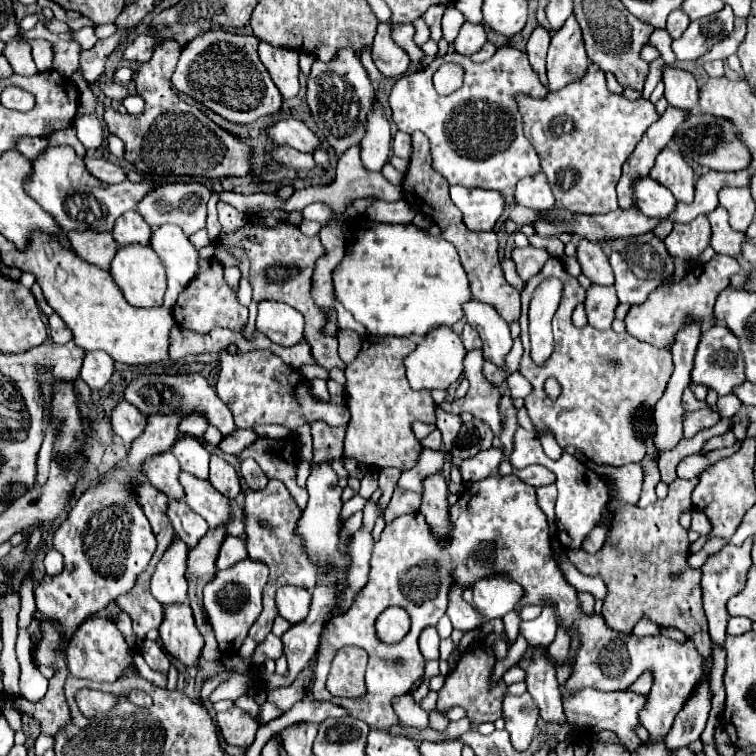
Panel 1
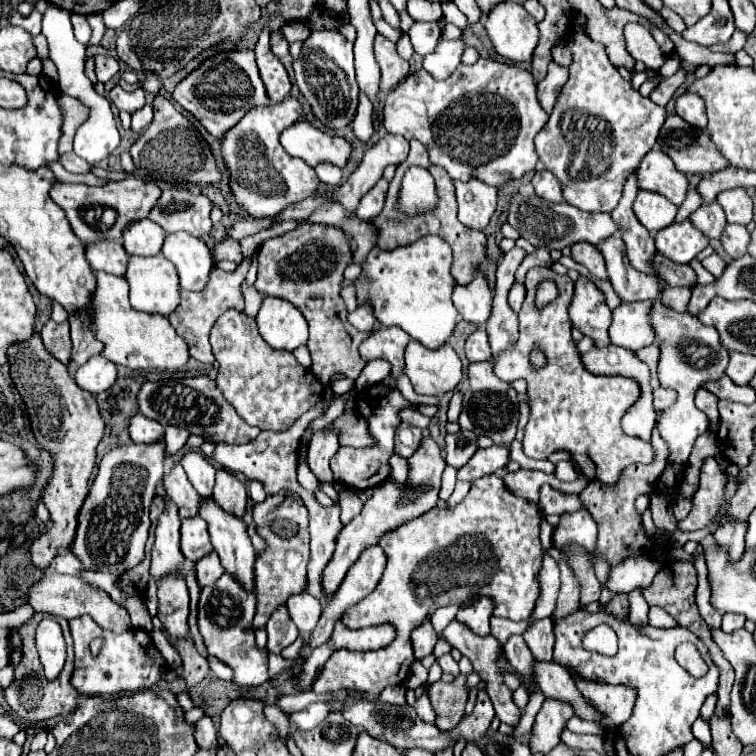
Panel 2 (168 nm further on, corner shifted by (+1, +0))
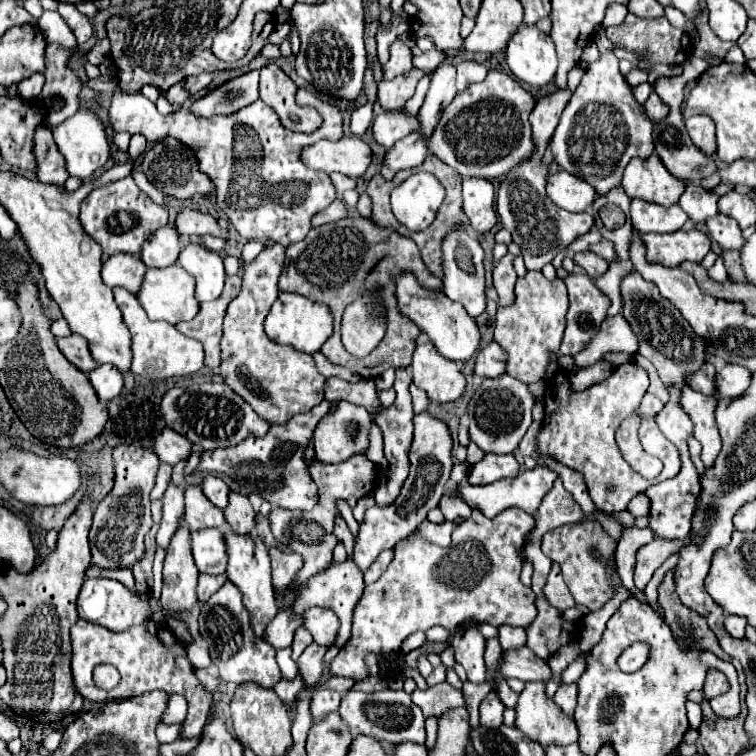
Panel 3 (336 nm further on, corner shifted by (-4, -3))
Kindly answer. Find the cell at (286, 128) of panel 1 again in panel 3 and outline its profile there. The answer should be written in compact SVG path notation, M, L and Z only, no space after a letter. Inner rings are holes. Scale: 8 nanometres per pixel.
M344 136L338 142L320 140L302 150L304 164L314 170L328 168L324 172L340 172L350 178L362 178L372 162L370 146L358 136Z

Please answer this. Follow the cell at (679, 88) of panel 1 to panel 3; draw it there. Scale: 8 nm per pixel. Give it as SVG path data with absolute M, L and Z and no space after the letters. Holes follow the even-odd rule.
M692 116L686 120L686 128L690 140L708 156L716 152L716 136L714 136L714 122L708 116Z

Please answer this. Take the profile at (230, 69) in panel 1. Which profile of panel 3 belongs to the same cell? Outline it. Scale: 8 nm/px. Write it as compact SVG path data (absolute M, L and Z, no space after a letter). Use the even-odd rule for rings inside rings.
M252 70L236 80L222 84L208 96L196 100L190 110L198 116L208 118L214 114L232 114L256 100L258 100L258 70Z

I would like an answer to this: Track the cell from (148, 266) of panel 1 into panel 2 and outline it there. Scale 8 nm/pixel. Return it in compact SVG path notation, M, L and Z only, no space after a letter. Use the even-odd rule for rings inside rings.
M161 253L153 257L139 257L131 255L129 265L125 271L125 279L129 283L129 299L131 307L145 313L159 313L169 315L179 305L179 277L175 271L175 265L171 265Z

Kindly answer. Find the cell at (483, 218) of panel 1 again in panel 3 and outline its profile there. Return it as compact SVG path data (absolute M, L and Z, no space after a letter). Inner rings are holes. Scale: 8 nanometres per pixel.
M466 178L462 184L462 208L474 232L484 234L498 222L494 186L486 178Z

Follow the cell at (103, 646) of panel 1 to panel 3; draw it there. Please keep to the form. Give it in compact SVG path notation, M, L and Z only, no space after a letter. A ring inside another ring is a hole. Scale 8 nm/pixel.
M78 618L72 626L72 674L76 690L90 702L106 702L106 700L122 700L140 696L148 690L164 690L166 694L182 694L188 700L188 714L180 728L180 738L198 738L210 708L212 708L212 692L206 692L200 680L194 674L194 666L188 660L186 646L176 640L176 636L154 620L142 622L140 626L132 626L120 634ZM98 664L112 664L118 668L122 676L122 688L102 690L92 680L92 670Z

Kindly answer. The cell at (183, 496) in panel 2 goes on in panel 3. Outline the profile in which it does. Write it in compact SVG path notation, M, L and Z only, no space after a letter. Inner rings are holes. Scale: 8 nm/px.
M190 484L184 492L186 500L186 522L190 530L204 530L204 528L222 528L226 524L224 514L216 508L200 490L200 486Z

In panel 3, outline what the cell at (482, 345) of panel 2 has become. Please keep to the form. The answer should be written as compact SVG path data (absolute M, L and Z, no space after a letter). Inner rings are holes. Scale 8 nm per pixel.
M490 342L478 352L474 374L478 374L480 378L496 378L504 374L504 350L500 350L496 342Z

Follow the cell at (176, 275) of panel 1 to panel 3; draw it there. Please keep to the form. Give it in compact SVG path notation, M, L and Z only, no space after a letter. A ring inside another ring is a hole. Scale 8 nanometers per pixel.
M188 244L178 262L196 278L196 300L216 300L222 292L226 274L222 268L222 258L218 252L208 250L202 244Z

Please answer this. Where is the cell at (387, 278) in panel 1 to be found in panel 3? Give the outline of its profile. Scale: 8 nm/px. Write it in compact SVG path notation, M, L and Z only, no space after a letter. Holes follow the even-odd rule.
M400 274L396 278L396 296L400 312L406 314L416 326L420 326L422 332L430 336L432 344L444 358L454 362L466 362L480 348L482 334L476 326L476 320L470 318L466 310L458 302L452 302L444 292L432 292L420 288L418 280L412 274Z

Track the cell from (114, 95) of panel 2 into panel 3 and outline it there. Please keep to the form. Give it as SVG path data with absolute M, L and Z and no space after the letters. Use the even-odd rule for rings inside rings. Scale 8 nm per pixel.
M304 86L298 88L296 102L302 106L312 106L322 114L324 124L318 132L298 134L286 130L280 124L276 112L262 100L256 100L244 110L228 116L200 118L188 110L188 104L184 104L180 112L162 116L156 110L156 104L146 96L116 92L108 116L114 134L142 134L152 144L168 136L180 140L194 152L198 168L212 180L216 190L216 206L226 214L242 238L264 238L288 246L292 242L300 242L312 228L312 216L336 200L336 190L330 176L326 172L314 172L304 166L300 158L302 148L322 138L336 140L336 136L344 136L344 116L338 106L320 100Z

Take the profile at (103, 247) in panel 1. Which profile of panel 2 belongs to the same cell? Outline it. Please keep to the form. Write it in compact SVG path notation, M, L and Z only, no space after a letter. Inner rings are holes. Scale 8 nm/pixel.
M121 241L91 243L85 247L85 257L93 271L105 271L111 275L123 275L129 259Z

